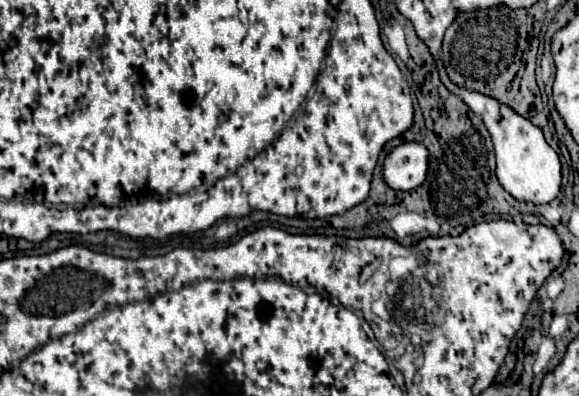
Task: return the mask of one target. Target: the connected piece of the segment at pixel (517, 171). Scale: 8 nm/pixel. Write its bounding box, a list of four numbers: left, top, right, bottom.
[441,71,561,205]

